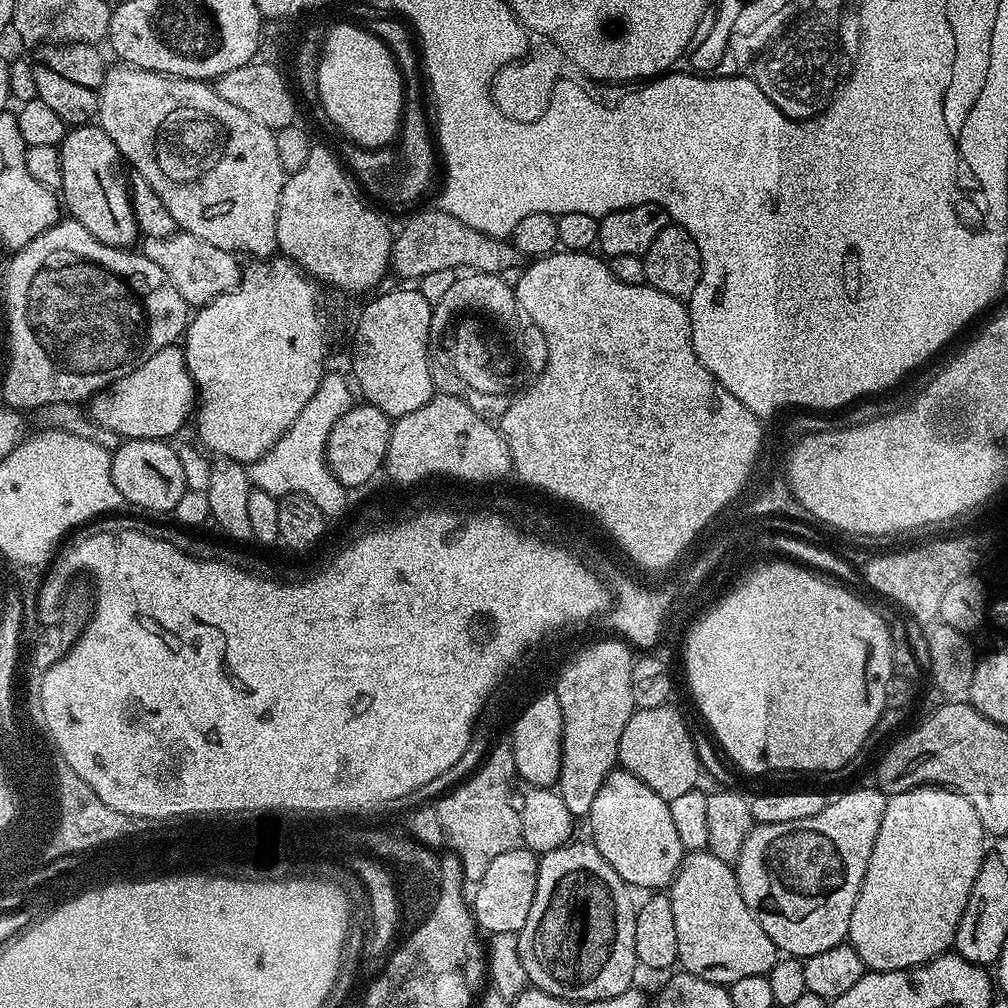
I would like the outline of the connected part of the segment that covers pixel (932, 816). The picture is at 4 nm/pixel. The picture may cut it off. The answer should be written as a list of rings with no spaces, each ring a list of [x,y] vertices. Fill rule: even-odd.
[[[925,786],[888,796],[886,814],[882,814],[882,826],[878,826],[878,838],[874,838],[874,850],[870,850],[870,862],[866,866],[860,893],[854,902],[854,914],[850,914],[847,943],[852,945],[858,958],[862,958],[865,969],[874,972],[893,972],[903,968],[916,968],[920,964],[929,964],[936,956],[944,955],[955,945],[958,922],[962,922],[962,914],[966,910],[970,890],[974,890],[974,878],[978,878],[978,870],[982,870],[986,859],[984,840],[986,841],[986,833],[978,810],[974,810],[974,806],[970,806],[970,802],[966,802],[966,798],[961,792],[953,792],[951,788]]]

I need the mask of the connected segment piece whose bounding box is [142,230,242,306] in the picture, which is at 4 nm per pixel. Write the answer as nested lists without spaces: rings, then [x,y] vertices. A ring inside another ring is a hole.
[[[183,230],[176,235],[162,238],[143,237],[142,251],[150,262],[162,266],[166,270],[166,278],[174,282],[174,290],[182,294],[182,298],[189,306],[203,306],[211,302],[215,296],[229,292],[235,288],[241,275],[241,269],[236,269],[237,257],[226,250],[218,250],[218,246],[210,246],[210,242],[202,242],[194,234]]]

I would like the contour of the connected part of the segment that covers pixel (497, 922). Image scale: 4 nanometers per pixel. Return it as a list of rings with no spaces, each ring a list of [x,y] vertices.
[[[517,846],[498,854],[486,874],[475,881],[476,893],[470,896],[470,907],[477,925],[485,933],[515,932],[520,933],[526,926],[526,918],[530,918],[530,906],[534,906],[534,890],[538,886],[537,853],[525,846]]]

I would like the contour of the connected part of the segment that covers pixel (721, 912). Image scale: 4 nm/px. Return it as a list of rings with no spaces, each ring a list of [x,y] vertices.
[[[689,852],[672,878],[666,895],[674,906],[674,926],[678,933],[679,967],[706,982],[730,985],[753,974],[767,976],[778,959],[775,942],[750,914],[750,906],[738,890],[736,870],[713,852]]]

